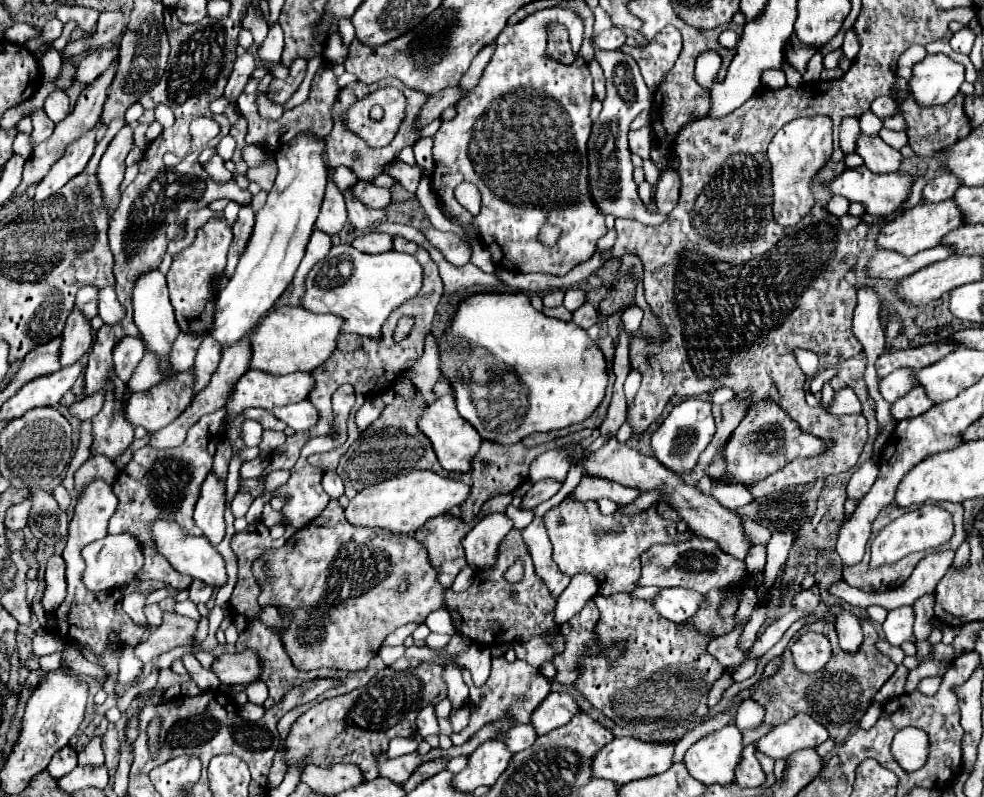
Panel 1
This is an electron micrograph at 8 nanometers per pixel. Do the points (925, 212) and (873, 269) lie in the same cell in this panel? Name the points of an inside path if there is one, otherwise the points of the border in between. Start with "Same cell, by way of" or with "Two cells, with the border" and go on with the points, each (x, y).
Two cells, with the border (879, 249), (897, 251), (902, 255), (912, 256), (916, 255), (916, 253), (924, 251), (924, 249), (931, 249), (941, 244)

